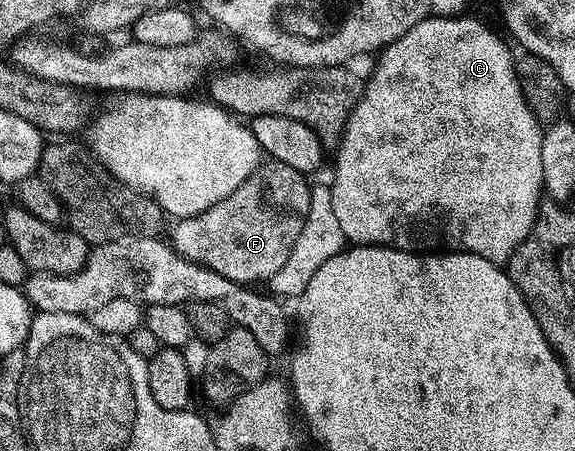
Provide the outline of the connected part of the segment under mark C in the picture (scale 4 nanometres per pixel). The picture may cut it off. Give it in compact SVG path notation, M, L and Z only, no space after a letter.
M435 17L433 19L425 19L420 21L412 29L408 29L408 33L404 33L404 37L400 37L394 43L389 43L387 47L382 48L377 56L378 64L374 67L370 79L365 80L364 90L362 92L362 100L352 109L352 113L346 122L346 128L342 134L342 141L336 148L338 154L338 164L334 167L334 181L329 184L332 193L332 207L336 211L336 217L340 221L340 227L343 229L343 237L354 245L373 245L375 247L395 247L398 251L412 251L415 253L425 252L427 249L449 249L454 253L469 253L471 255L479 255L485 259L490 259L493 263L499 265L505 264L513 255L514 250L524 242L528 237L528 233L532 229L532 225L538 216L538 208L544 199L544 188L542 178L544 177L544 164L541 156L541 141L544 132L543 124L540 122L534 110L531 109L529 101L526 99L525 93L522 92L522 81L518 77L516 70L515 56L510 56L510 51L506 48L506 43L493 31L490 27L485 27L478 19L462 19L463 17Z

